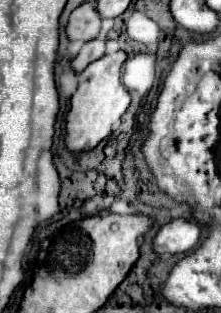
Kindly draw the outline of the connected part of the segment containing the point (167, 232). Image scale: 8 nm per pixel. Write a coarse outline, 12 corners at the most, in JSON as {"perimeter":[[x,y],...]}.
{"perimeter":[[173,219],[159,229],[155,253],[187,253],[195,249],[201,227]]}

